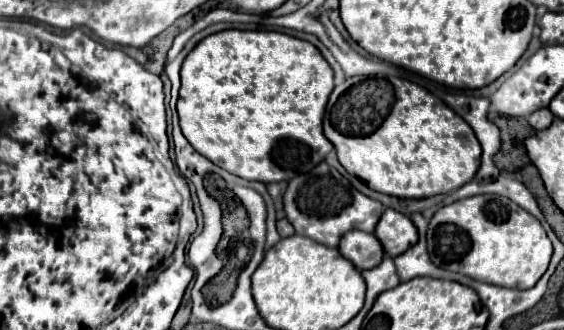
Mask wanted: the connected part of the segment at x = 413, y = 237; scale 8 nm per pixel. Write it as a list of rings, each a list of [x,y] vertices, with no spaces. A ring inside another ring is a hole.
[[[387,209],[383,213],[381,221],[377,223],[375,235],[389,257],[397,257],[417,243],[417,229],[411,219],[393,209]]]

